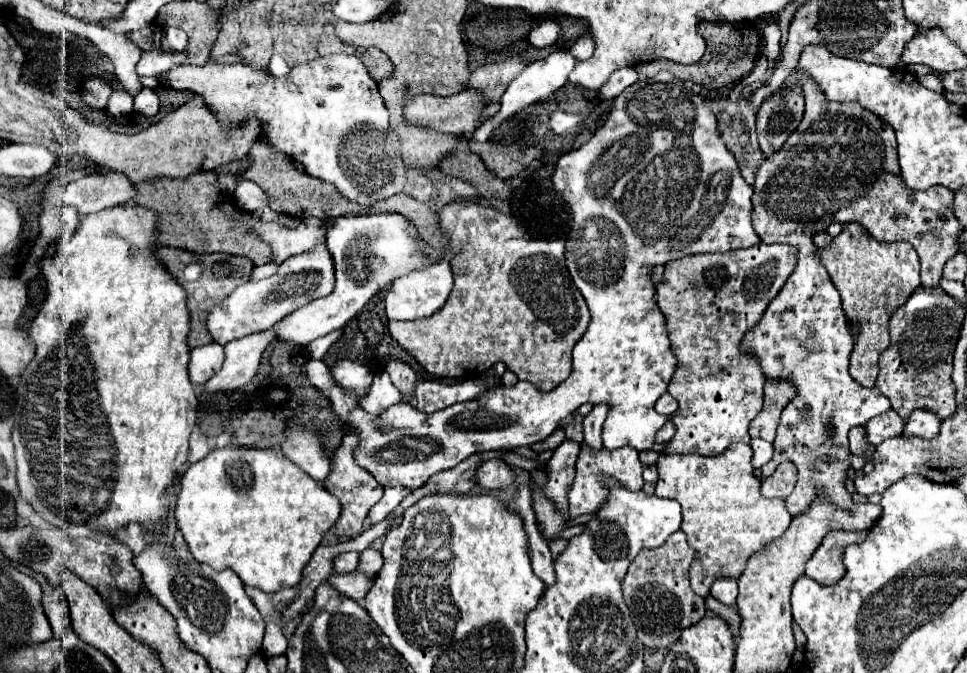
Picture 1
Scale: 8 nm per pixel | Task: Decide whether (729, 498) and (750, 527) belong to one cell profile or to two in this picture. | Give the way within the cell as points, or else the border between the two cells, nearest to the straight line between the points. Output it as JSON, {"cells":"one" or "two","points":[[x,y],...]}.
{"cells":"one","points":[[743,513]]}

